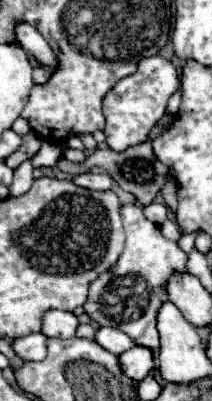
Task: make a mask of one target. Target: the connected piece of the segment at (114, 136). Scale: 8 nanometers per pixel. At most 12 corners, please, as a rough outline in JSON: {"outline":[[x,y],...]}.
{"outline":[[161,55],[103,97],[105,141],[125,151],[149,137],[179,89]]}

